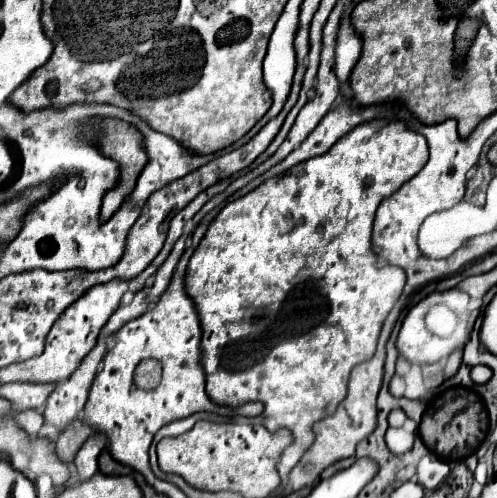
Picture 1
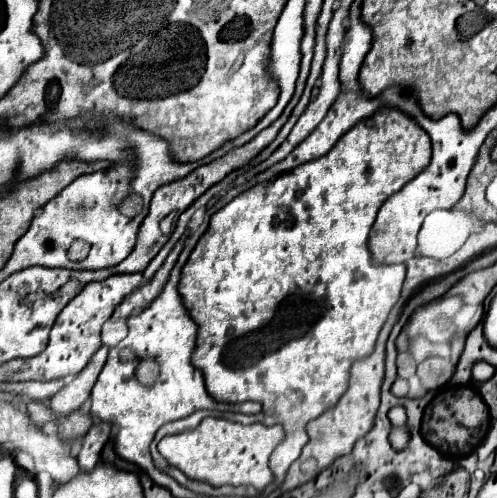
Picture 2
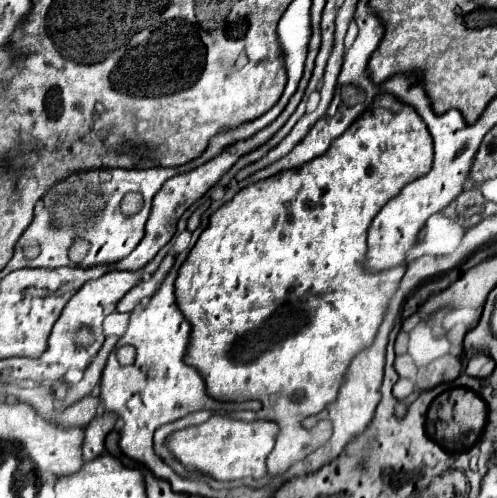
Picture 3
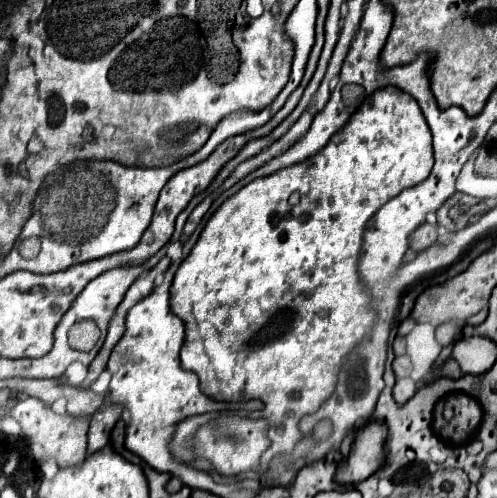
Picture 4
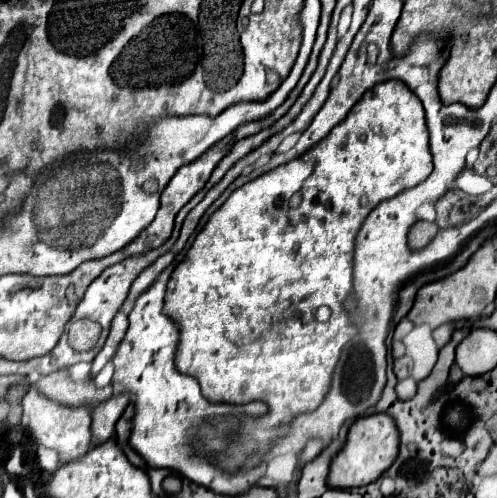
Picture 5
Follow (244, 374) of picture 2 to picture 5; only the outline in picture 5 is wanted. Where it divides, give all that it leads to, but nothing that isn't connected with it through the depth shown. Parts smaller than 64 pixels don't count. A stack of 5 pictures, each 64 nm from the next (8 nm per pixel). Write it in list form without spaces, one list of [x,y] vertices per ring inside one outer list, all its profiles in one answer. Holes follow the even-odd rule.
[[[388,80],[380,82],[374,88],[370,88],[348,112],[348,116],[330,130],[330,134],[316,144],[316,148],[310,148],[304,152],[304,156],[298,156],[296,160],[282,164],[280,168],[274,168],[272,172],[266,172],[258,176],[256,180],[246,182],[238,190],[230,194],[230,198],[210,216],[208,224],[202,228],[202,232],[196,236],[194,244],[190,246],[188,254],[184,260],[174,268],[168,288],[166,288],[166,300],[164,300],[164,314],[172,318],[172,322],[178,326],[180,340],[176,348],[176,370],[182,374],[188,374],[192,378],[198,378],[198,384],[202,388],[202,394],[206,396],[208,402],[228,402],[228,404],[248,404],[254,400],[262,400],[270,406],[270,412],[266,414],[266,426],[264,434],[254,434],[254,440],[258,440],[260,456],[250,458],[250,462],[258,464],[260,458],[270,450],[270,444],[274,438],[286,434],[288,424],[294,416],[302,412],[312,412],[320,406],[324,396],[330,390],[332,382],[332,372],[334,366],[340,358],[340,350],[344,344],[356,334],[356,326],[350,322],[350,316],[344,312],[344,300],[352,292],[352,254],[354,254],[354,238],[356,232],[360,230],[362,222],[370,214],[372,208],[376,208],[382,200],[388,200],[396,194],[400,194],[406,188],[412,188],[426,180],[432,172],[432,154],[428,146],[428,130],[426,130],[426,120],[424,120],[424,108],[420,104],[420,98],[408,90],[406,84],[400,84],[400,80]],[[300,192],[302,202],[296,208],[290,208],[290,198],[292,194]],[[318,306],[328,306],[330,308],[330,320],[328,322],[318,322],[314,318]]]

